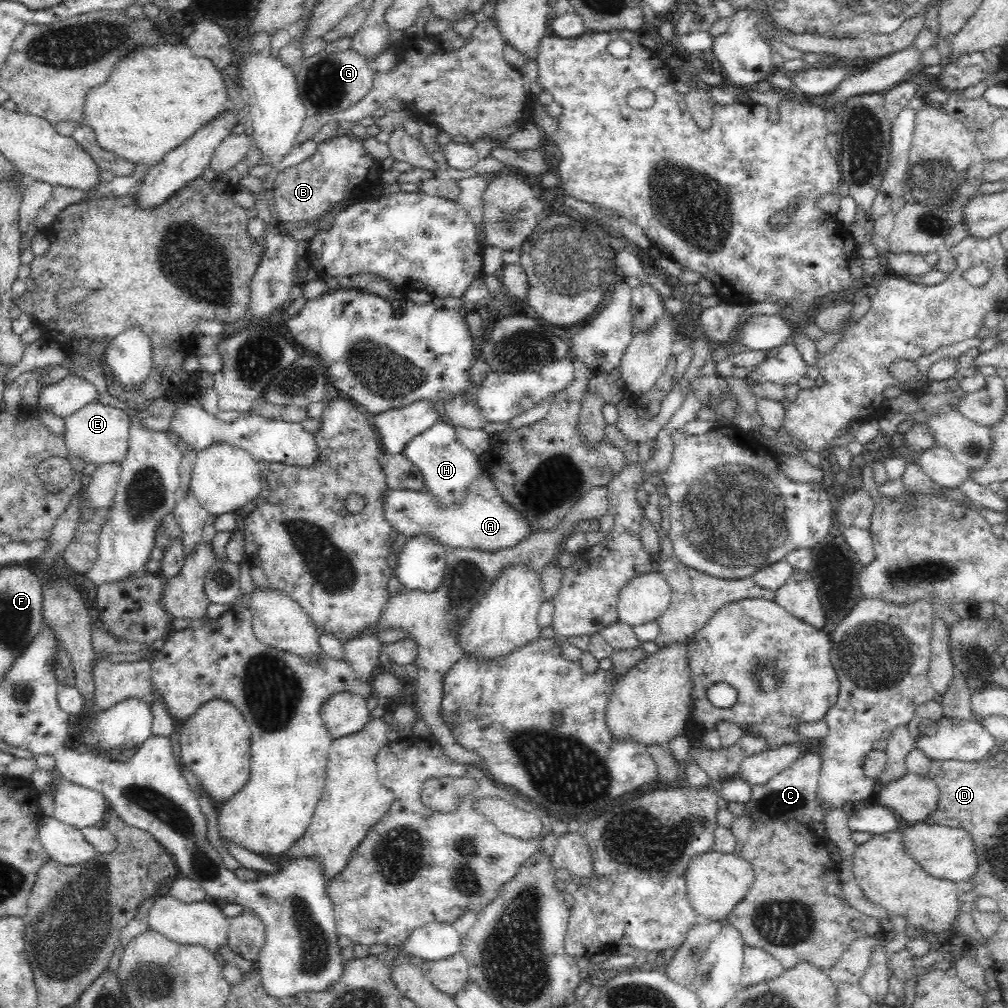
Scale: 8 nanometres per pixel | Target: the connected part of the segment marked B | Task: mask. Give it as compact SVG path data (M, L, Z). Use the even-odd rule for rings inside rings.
M345 135L332 137L318 145L312 156L284 168L275 176L271 188L274 217L282 225L295 225L320 217L341 200L358 202L369 198L381 184L382 172L380 160L368 155L360 140L351 140Z

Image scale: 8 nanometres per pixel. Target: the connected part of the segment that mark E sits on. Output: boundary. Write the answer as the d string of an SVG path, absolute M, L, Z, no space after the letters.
M89 402L64 419L63 439L68 452L86 463L122 462L128 450L130 416L124 410L110 404Z

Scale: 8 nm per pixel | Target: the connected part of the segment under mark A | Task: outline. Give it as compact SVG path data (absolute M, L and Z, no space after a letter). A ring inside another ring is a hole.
M484 471L481 477L468 487L467 495L460 504L451 504L445 509L442 505L436 505L432 493L390 489L385 492L384 516L397 533L404 534L404 536L427 534L427 536L436 539L438 543L444 545L446 548L500 551L502 548L509 548L519 544L520 540L523 540L523 538L526 538L526 536L532 533L532 529L528 527L528 524L522 519L520 513L516 512L516 509L512 509L512 505L505 503L504 499L500 497L500 493L496 491L495 483L488 479L488 475Z

